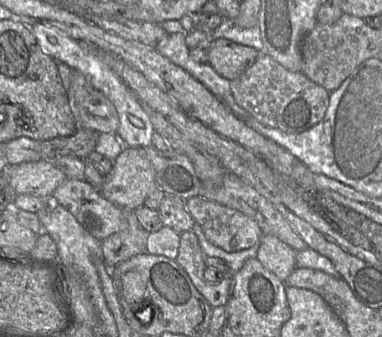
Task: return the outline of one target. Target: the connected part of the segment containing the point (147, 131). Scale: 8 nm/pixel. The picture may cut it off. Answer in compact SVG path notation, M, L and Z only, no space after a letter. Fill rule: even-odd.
M34 24L32 32L44 54L82 73L93 89L100 91L114 105L119 117L116 135L125 147L145 148L151 146L155 130L150 117L137 96L101 60L101 53L106 51L92 43L77 41L53 26Z

